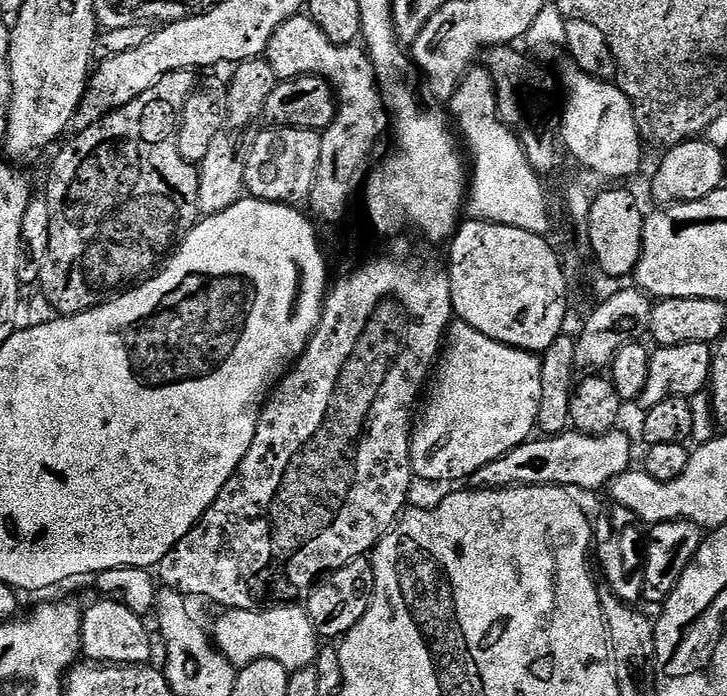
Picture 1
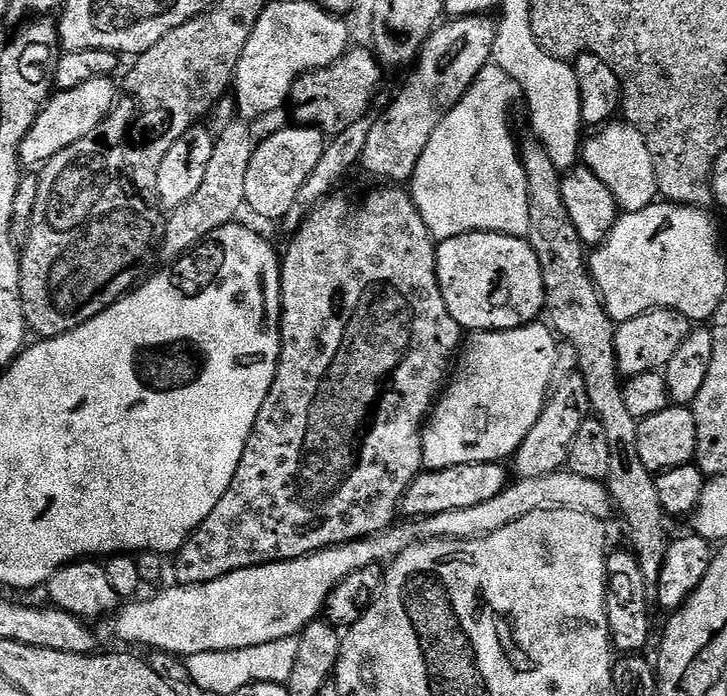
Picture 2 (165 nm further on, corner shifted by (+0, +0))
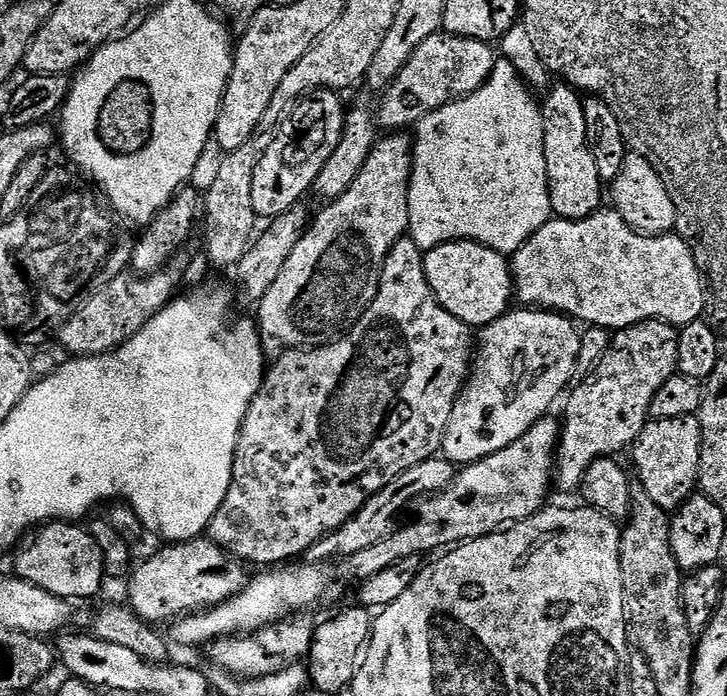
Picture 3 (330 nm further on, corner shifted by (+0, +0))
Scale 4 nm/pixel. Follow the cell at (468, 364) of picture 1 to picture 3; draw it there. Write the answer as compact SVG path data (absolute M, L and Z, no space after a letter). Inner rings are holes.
M551 310L509 311L494 321L486 324L478 332L478 343L474 348L474 363L460 397L454 402L450 422L444 435L443 459L456 466L473 464L486 458L522 438L530 426L538 423L543 416L549 415L552 403L569 387L572 371L579 354L581 333L576 330L567 315Z

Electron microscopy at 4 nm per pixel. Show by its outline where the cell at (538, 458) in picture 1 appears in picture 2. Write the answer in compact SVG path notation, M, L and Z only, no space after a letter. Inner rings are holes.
M466 462L465 464L449 464L421 471L414 482L406 490L400 502L400 512L408 518L423 518L434 514L446 514L446 510L466 510L470 506L478 506L478 502L490 502L504 487L510 483L510 472L504 469L503 463Z

